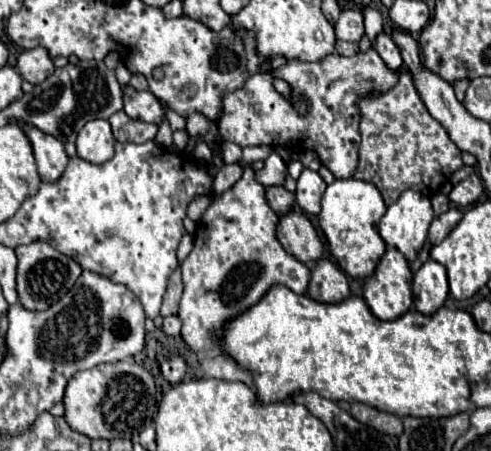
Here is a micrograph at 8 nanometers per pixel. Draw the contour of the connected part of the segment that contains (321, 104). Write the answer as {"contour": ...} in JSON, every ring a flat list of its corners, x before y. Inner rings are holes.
{"contour":[[375,49,357,53,355,57,333,53,317,63,303,63,299,59,293,59,279,69,249,77,243,89,225,95,223,113,217,119,219,133,225,141,237,143,239,147,303,145,303,149,317,151,321,163,337,179,347,179,357,169,357,151,361,143,359,99,363,99,363,95,375,97,387,93,397,83,397,79,399,75,385,67],[273,77,281,77,291,87,293,95,301,95,309,101,309,109,305,115,295,109,289,97,275,91]]}

